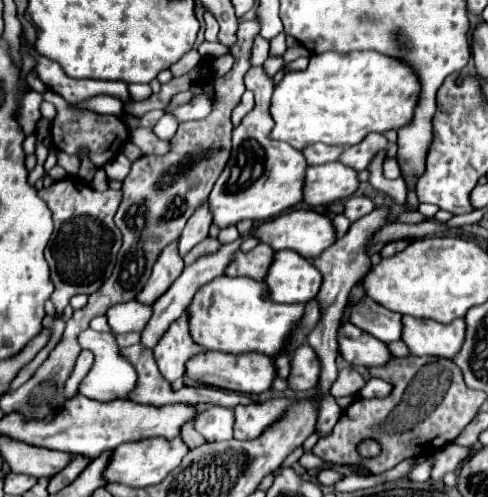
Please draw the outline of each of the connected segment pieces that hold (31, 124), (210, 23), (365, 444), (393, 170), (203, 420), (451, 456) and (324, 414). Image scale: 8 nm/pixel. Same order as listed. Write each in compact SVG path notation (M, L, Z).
M26 93L24 101L22 101L22 113L20 113L20 125L24 129L26 135L30 135L32 131L36 131L36 123L40 121L40 105L44 103L44 95L42 93Z
M206 11L204 21L206 21L206 41L218 41L218 21L214 19L214 15Z
M362 439L360 443L358 443L358 453L360 453L360 457L364 457L364 459L370 459L370 457L376 457L376 455L380 455L380 443L378 441L372 441L372 439Z
M386 157L386 161L384 161L384 177L388 177L388 179L400 177L400 165L398 165L396 157Z
M212 407L198 415L196 431L206 441L228 441L234 437L234 409Z
M446 445L434 453L434 469L432 469L432 479L440 481L446 473L456 473L460 465L472 455L472 447L462 447L462 445Z
M324 395L318 399L318 421L316 421L316 431L320 437L326 437L332 433L334 425L338 423L342 415L342 409L338 407L336 399L330 395Z

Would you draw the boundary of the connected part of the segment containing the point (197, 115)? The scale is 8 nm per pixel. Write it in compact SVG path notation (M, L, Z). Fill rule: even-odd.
M198 95L194 97L190 103L186 105L178 105L174 111L170 111L178 123L184 123L184 121L192 121L192 119L202 119L210 113L210 105L214 101L214 95L208 97L208 95Z

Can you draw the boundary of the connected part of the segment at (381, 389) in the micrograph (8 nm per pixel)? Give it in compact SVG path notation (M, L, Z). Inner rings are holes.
M372 377L362 389L360 389L360 397L386 397L392 391L392 385L384 379Z

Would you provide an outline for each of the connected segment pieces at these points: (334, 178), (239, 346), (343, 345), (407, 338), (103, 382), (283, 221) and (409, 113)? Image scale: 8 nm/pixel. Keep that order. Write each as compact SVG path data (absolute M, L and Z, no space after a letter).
M342 163L308 167L304 175L304 203L310 207L348 199L358 189L358 173Z
M218 277L204 285L190 307L190 335L208 351L224 353L264 353L270 357L280 355L296 329L302 327L306 305L282 305L270 299L268 285L250 281L246 277Z
M344 323L338 331L338 345L342 357L354 367L386 367L394 359L386 343L378 341L376 337L370 337L370 333L358 329L352 323Z
M404 317L406 333L402 341L414 355L432 355L454 359L466 339L466 321L458 319L450 325L438 325L436 321L418 321L414 317Z
M86 329L86 333L82 333L82 337L78 339L80 345L84 349L90 349L94 353L94 365L90 369L90 373L82 379L80 383L80 393L96 399L96 401L114 401L114 399L126 399L126 395L130 393L130 389L136 383L136 371L130 363L126 363L124 357L118 355L118 343L114 339L114 335L110 333L98 333L94 329Z
M294 209L268 223L262 223L252 233L258 233L258 239L266 241L274 251L290 249L290 251L300 253L306 259L314 259L314 257L322 255L330 245L336 243L336 227L334 227L332 219L328 219L326 215L320 215L312 209Z
M378 51L312 55L304 71L286 73L280 85L274 87L270 103L274 129L270 137L286 141L294 149L318 141L340 147L356 145L368 133L386 133L410 125L420 93L418 73L402 59Z

